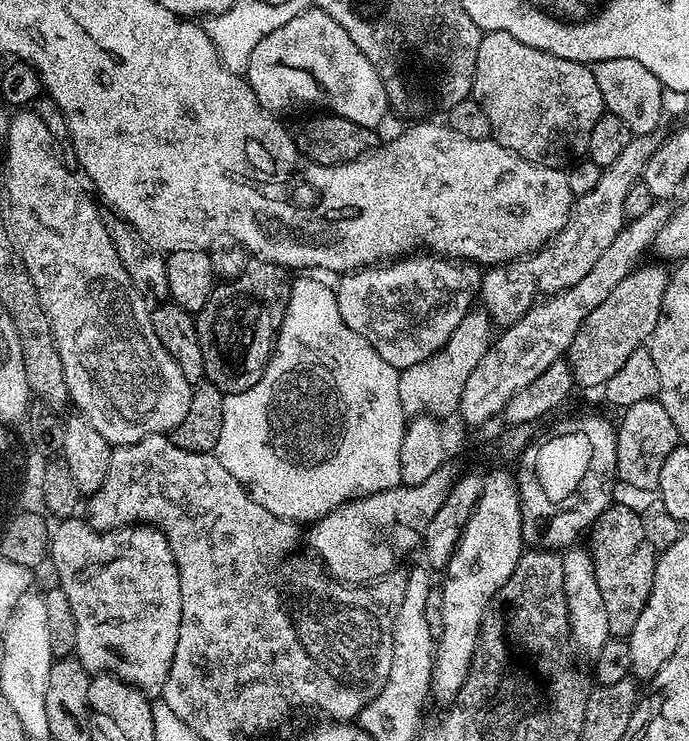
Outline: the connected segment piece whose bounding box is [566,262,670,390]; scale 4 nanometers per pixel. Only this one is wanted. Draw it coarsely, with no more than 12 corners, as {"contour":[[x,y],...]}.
{"contour":[[634,267],[586,314],[566,363],[603,389],[651,336],[670,275]]}

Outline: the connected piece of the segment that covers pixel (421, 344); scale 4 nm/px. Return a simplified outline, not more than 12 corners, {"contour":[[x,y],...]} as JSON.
{"contour":[[432,254],[341,275],[342,322],[398,370],[443,348],[482,275]]}

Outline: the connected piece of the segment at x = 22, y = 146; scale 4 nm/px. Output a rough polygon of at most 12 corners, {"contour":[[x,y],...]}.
{"contour":[[30,110],[4,212],[69,401],[113,446],[171,433],[162,350],[97,201]]}

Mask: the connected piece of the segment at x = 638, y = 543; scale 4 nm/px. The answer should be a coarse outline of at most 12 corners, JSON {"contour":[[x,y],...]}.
{"contour":[[637,509],[590,528],[611,635],[627,638],[654,583],[658,549]]}

